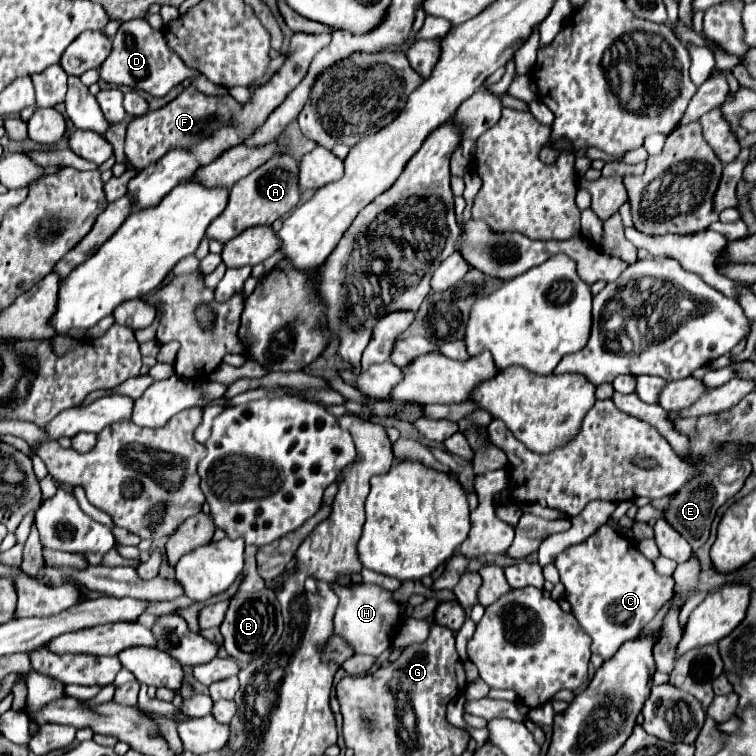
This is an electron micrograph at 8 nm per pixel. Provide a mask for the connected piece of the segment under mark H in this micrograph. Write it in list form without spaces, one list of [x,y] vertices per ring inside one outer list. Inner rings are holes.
[[[336,584],[336,594],[340,598],[334,616],[336,636],[342,636],[358,654],[380,656],[384,650],[388,650],[396,626],[400,624],[400,606],[392,600],[392,594],[376,584],[354,584],[350,588]]]

